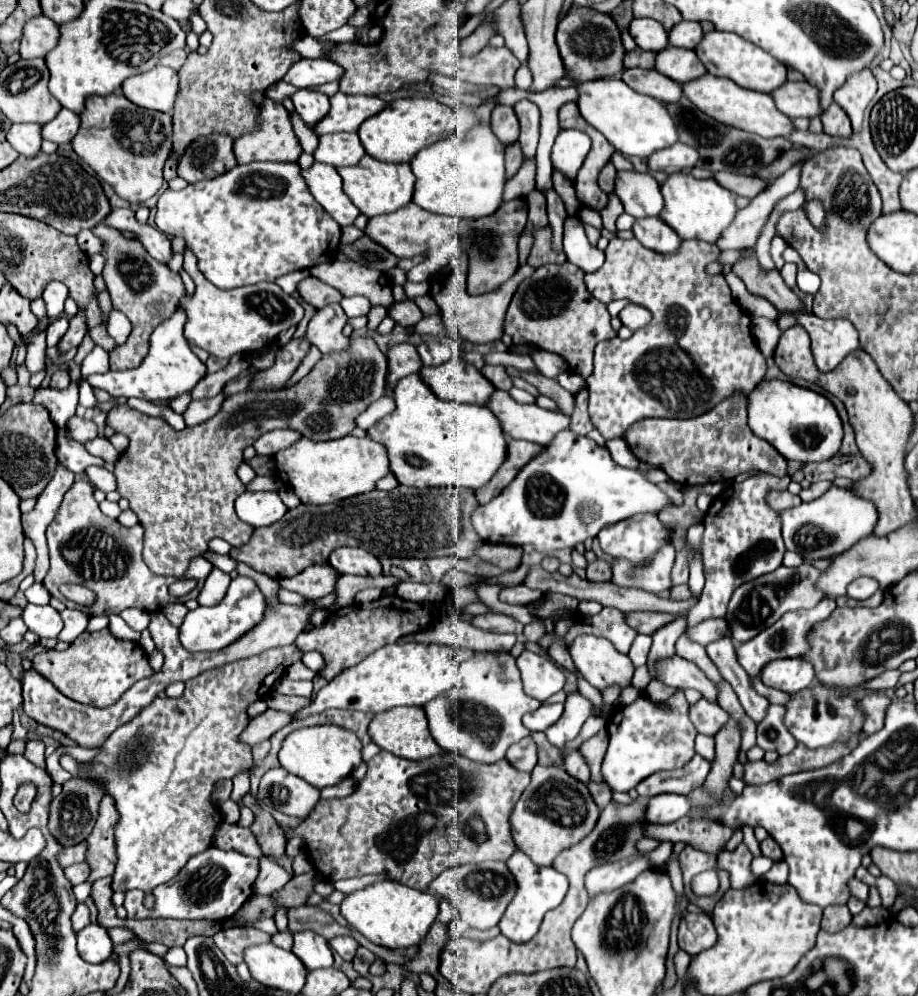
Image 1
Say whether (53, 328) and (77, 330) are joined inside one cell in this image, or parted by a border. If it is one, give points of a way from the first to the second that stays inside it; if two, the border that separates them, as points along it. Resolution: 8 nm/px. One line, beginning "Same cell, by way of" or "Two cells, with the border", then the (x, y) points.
Two cells, with the border (58, 346), (60, 339), (64, 337), (66, 331), (68, 330), (69, 320)

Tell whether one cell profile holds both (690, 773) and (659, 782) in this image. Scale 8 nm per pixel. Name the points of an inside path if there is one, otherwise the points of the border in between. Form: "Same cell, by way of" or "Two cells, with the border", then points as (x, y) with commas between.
Same cell, by way of (678, 784), (656, 785)

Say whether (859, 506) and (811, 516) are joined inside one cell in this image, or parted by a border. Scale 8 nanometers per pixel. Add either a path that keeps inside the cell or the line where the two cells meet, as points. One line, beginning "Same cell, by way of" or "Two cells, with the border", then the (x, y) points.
Same cell, by way of (835, 516)

